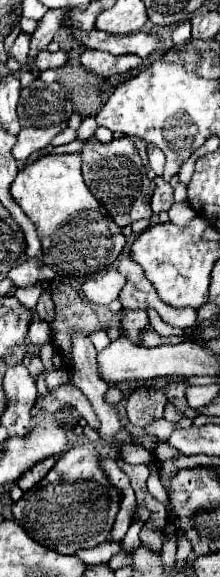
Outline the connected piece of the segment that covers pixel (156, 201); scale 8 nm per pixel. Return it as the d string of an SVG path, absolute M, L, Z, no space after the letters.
M161 176L155 178L155 192L151 198L151 208L153 208L153 218L159 212L167 212L173 204L173 186L169 182L165 182Z

